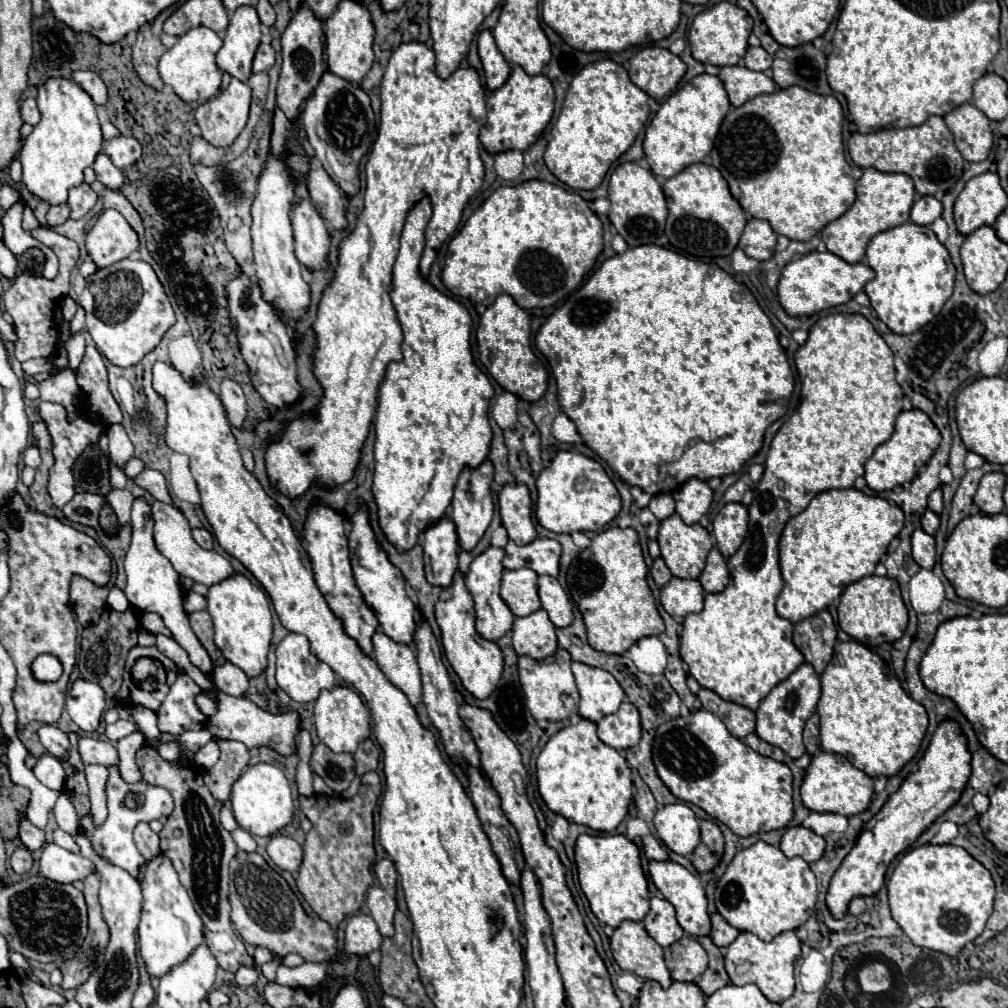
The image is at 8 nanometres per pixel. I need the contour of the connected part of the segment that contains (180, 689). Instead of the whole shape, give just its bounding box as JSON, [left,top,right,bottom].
[157,673,207,733]

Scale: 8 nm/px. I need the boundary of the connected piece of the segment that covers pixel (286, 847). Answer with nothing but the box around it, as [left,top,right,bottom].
[267,835,303,871]

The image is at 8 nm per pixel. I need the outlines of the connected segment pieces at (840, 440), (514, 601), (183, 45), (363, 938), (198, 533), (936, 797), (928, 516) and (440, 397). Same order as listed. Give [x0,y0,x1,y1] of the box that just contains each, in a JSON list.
[[681,313,903,711],[501,569,541,617],[159,27,223,101],[345,913,381,955],[193,529,213,549],[825,719,971,919],[921,511,939,535],[373,197,493,551]]

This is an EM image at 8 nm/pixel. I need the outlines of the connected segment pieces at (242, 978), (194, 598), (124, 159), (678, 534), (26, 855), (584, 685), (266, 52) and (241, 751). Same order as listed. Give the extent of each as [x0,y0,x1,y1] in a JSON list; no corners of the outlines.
[[235,967,257,987],[183,591,207,613],[103,137,141,169],[657,513,713,579],[11,847,33,873],[573,663,625,721],[253,43,275,73],[203,737,249,803]]

